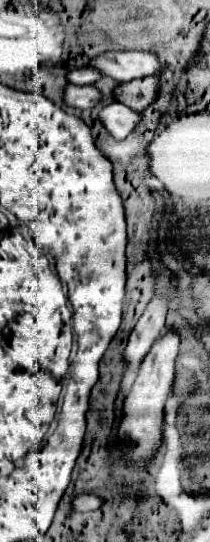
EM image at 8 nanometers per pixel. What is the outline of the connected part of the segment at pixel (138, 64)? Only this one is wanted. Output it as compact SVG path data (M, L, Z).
M105 52L87 62L95 70L101 70L101 76L109 76L117 82L129 82L135 78L159 74L159 60L149 52Z

